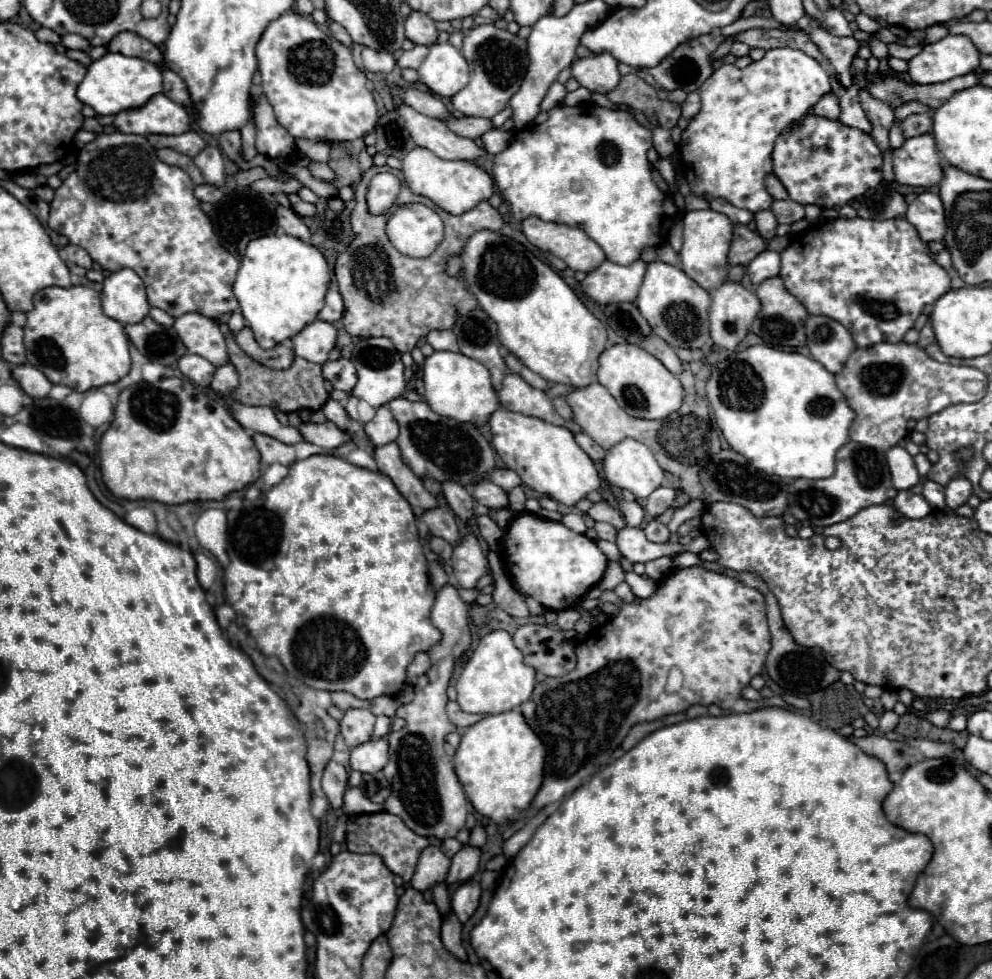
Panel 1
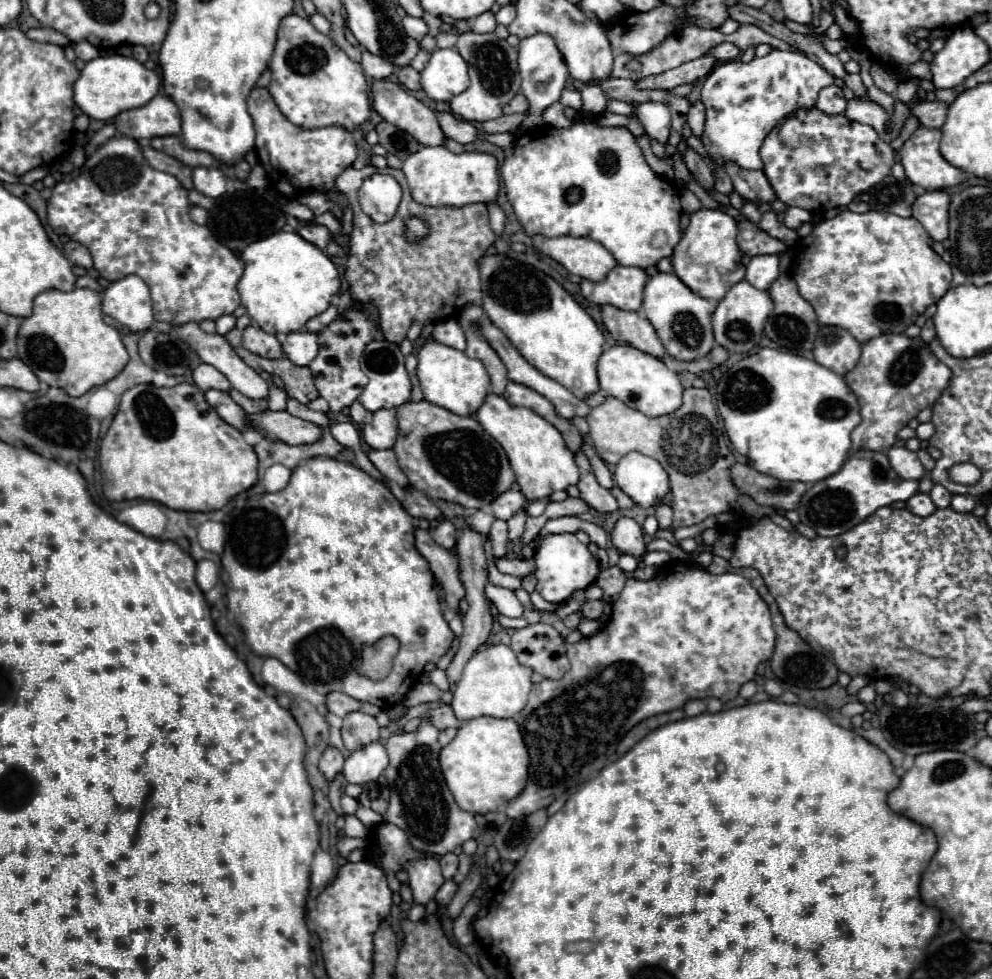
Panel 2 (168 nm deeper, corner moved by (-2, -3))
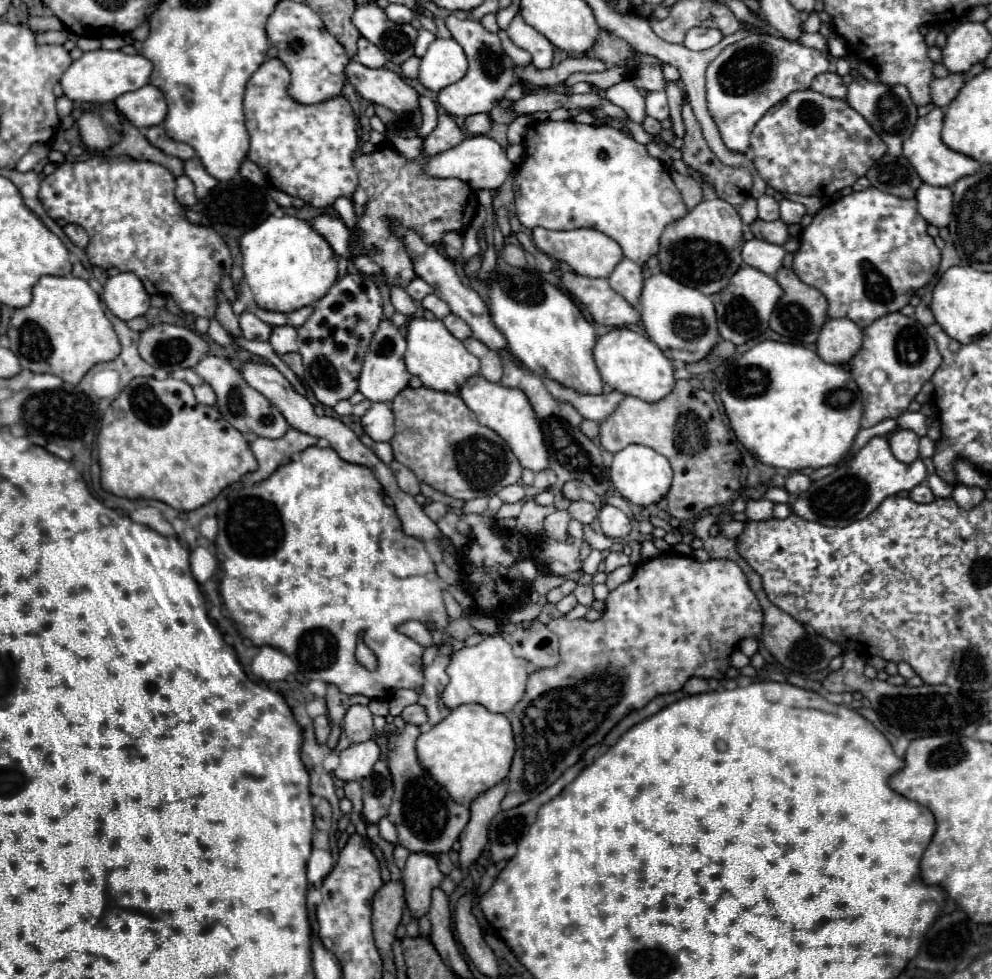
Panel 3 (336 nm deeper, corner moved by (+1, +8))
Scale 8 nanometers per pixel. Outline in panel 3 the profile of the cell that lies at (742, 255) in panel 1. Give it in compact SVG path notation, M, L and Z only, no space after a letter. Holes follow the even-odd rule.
M756 219L756 221L750 225L750 233L752 233L756 239L768 241L768 243L776 243L776 245L782 245L782 243L788 239L788 227L786 227L782 221L766 223L766 221L762 221L762 219Z

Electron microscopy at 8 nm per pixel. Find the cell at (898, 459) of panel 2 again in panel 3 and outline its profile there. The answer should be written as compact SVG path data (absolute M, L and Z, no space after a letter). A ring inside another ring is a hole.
M896 429L894 435L890 435L890 449L894 453L894 457L902 463L912 463L916 461L918 455L918 441L920 437L914 431L904 431L904 429Z

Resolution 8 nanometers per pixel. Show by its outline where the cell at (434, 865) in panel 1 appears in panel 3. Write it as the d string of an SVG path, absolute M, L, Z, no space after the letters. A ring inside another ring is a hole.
M410 853L406 867L402 869L402 883L406 903L414 917L428 913L430 893L440 885L442 873L438 869L438 861L430 853Z

